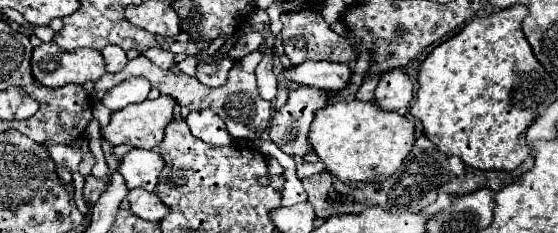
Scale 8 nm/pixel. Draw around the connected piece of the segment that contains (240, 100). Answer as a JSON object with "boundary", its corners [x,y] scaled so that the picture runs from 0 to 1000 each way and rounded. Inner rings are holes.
{"boundary":[[[455,219],[455,227],[444,227],[441,245],[434,245],[430,262],[419,262],[419,288],[412,296],[409,313],[409,348],[391,373],[391,382],[380,382],[380,373],[369,373],[369,365],[358,365],[358,348],[351,330],[341,330],[341,322],[315,322],[308,305],[294,305],[287,288],[280,288],[269,253],[262,253],[258,236],[229,262],[229,279],[215,305],[215,313],[190,313],[186,330],[179,330],[172,356],[168,356],[168,391],[165,391],[165,425],[168,433],[179,433],[183,408],[211,365],[215,348],[226,348],[233,339],[237,322],[251,322],[251,330],[262,330],[272,373],[280,373],[290,408],[305,408],[315,425],[315,442],[323,459],[337,459],[341,476],[362,476],[362,468],[376,468],[384,476],[387,494],[394,494],[409,545],[409,571],[423,597],[462,597],[477,554],[480,554],[480,528],[484,528],[484,485],[487,485],[487,451],[484,433],[473,433],[466,408],[462,408],[462,382],[459,382],[459,322],[455,322],[455,296],[459,279],[470,262],[470,227]]]}

